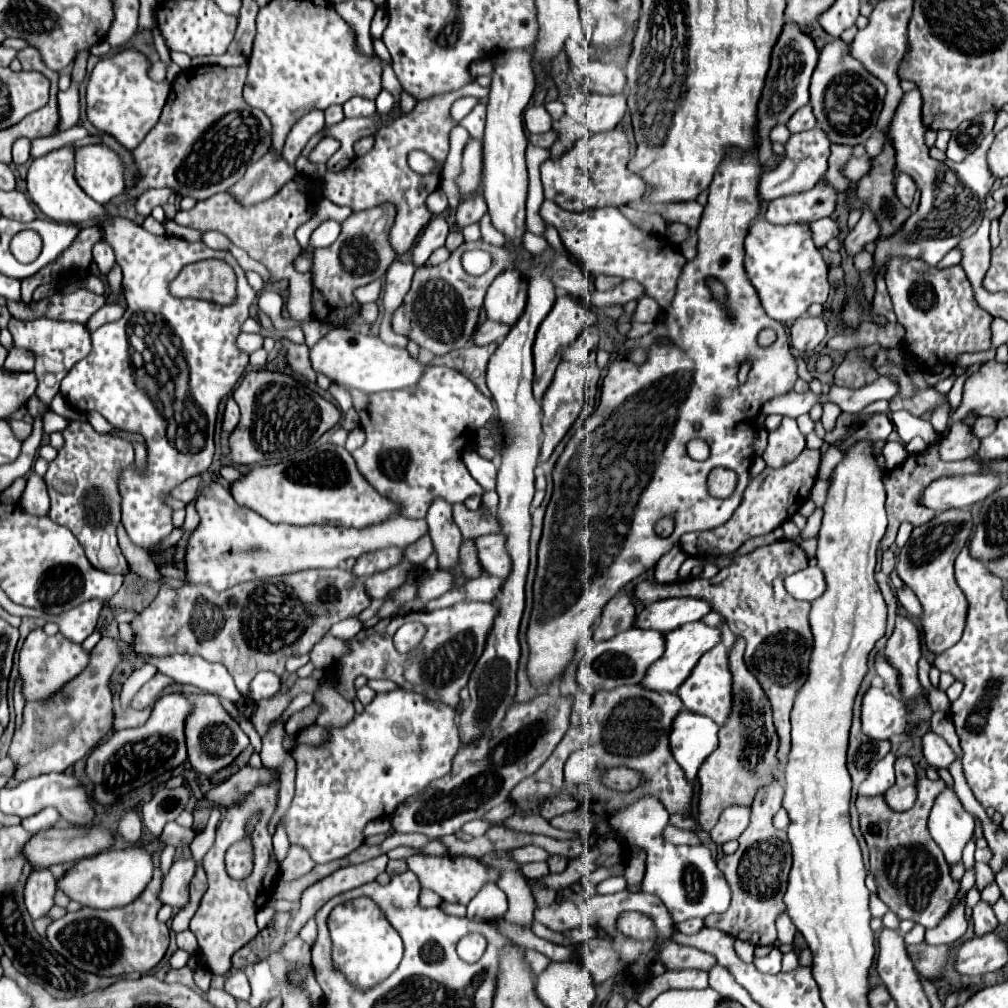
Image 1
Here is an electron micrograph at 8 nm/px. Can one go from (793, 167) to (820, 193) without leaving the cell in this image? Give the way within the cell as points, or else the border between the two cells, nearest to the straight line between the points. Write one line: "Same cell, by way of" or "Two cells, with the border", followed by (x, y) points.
Two cells, with the border (769, 203), (771, 203), (773, 200), (776, 200), (777, 198), (786, 195), (796, 194), (800, 191), (810, 190), (824, 175), (826, 175)

